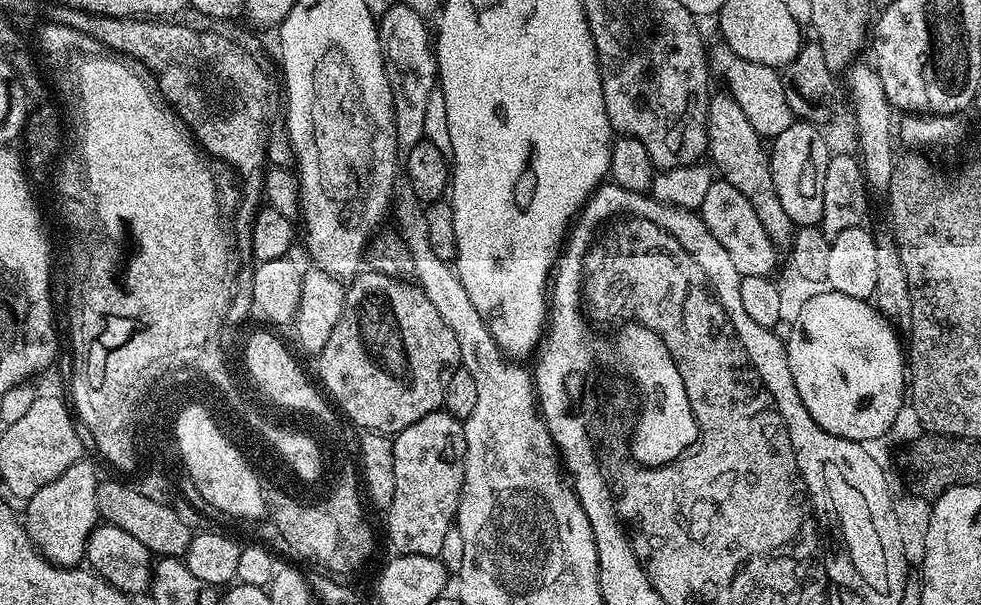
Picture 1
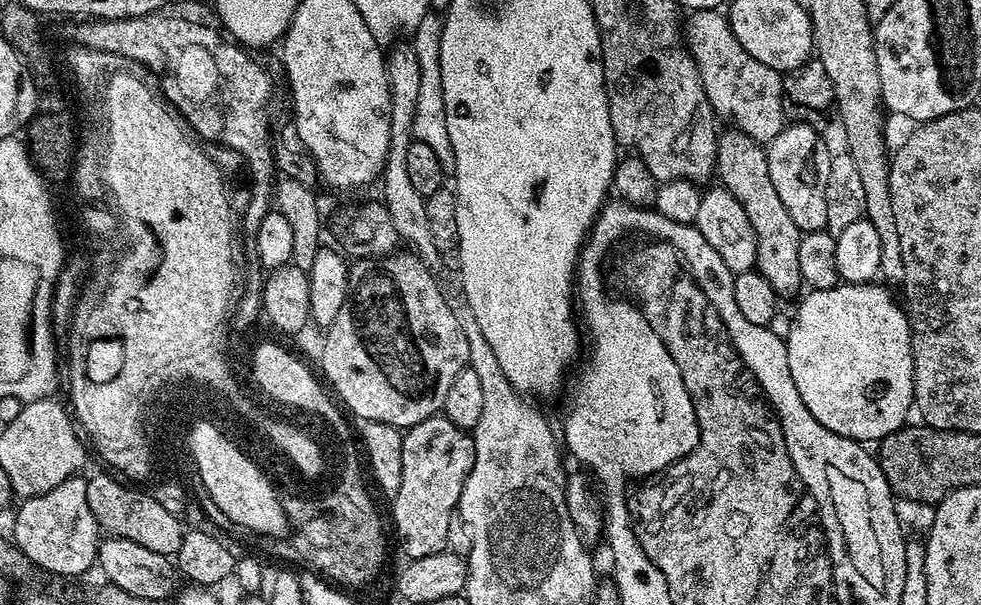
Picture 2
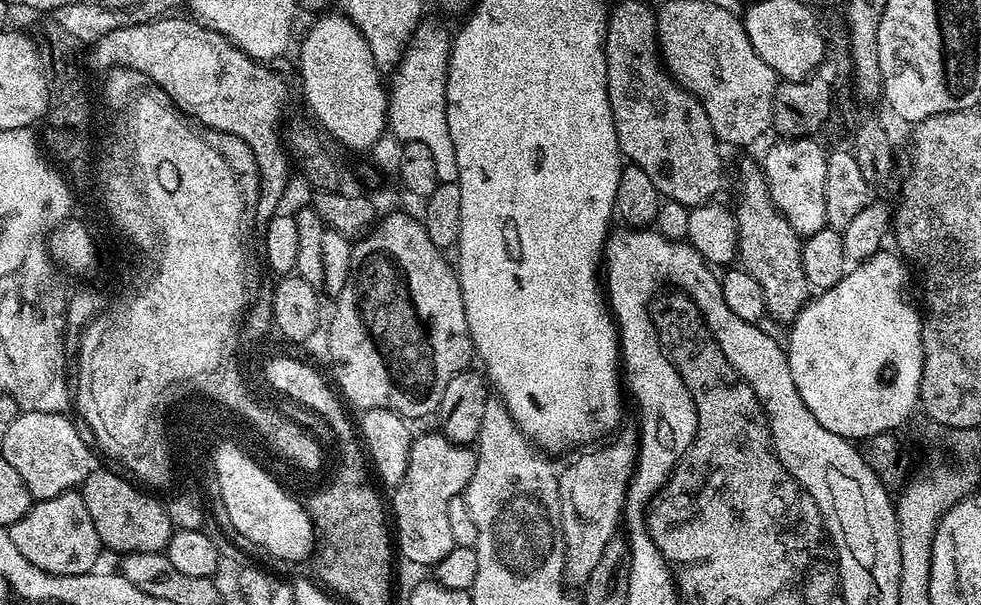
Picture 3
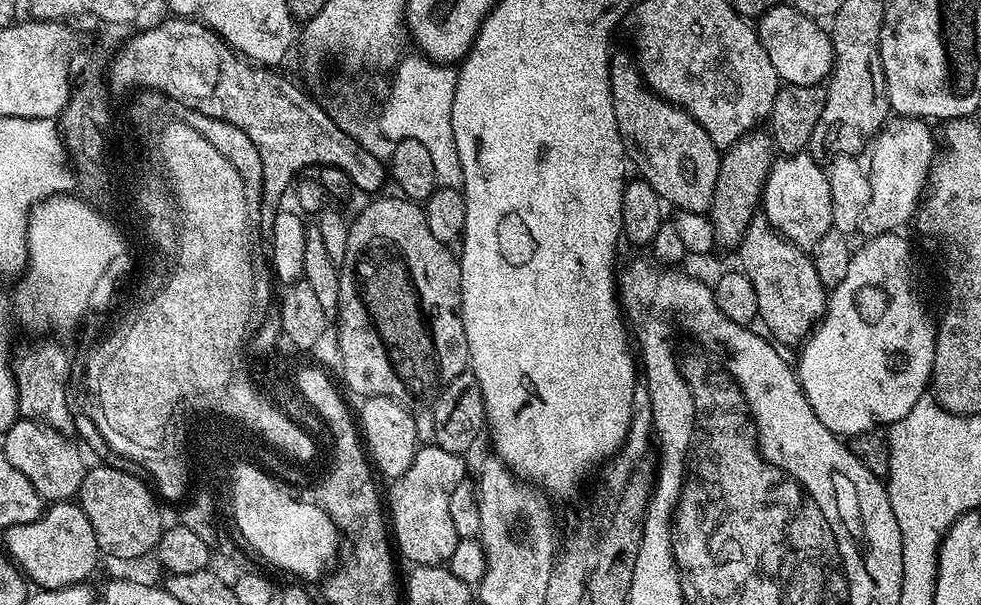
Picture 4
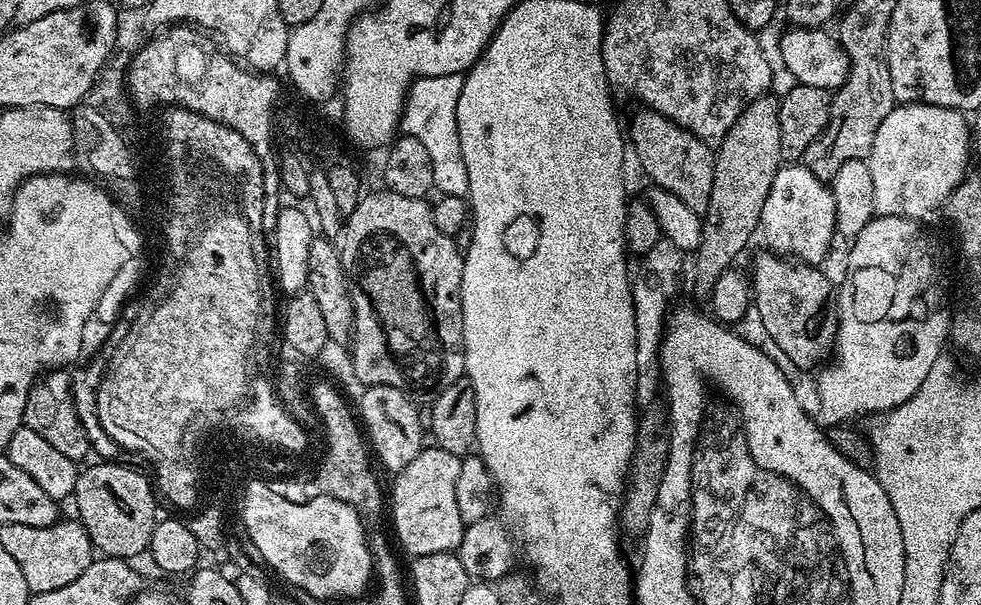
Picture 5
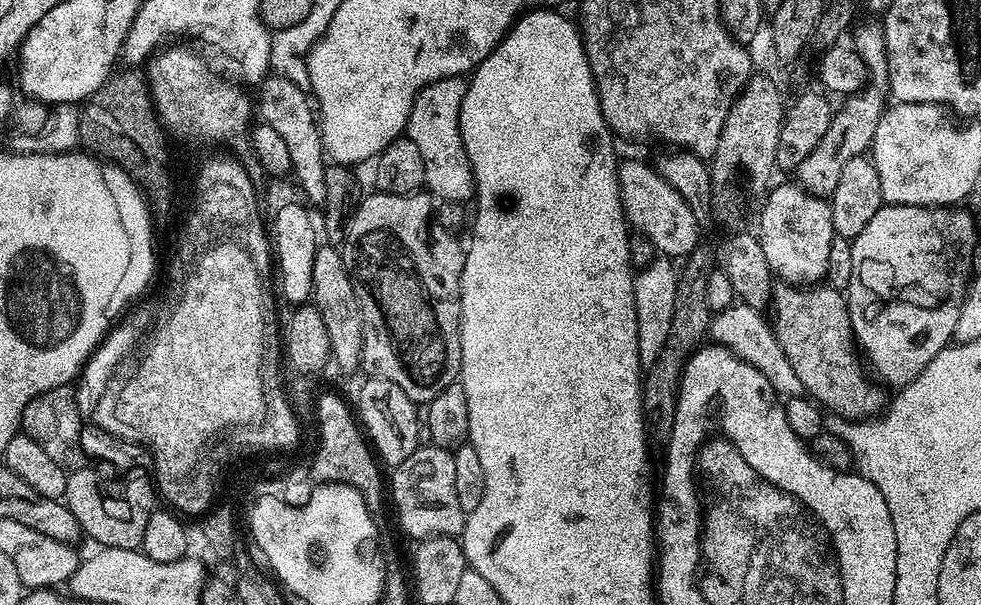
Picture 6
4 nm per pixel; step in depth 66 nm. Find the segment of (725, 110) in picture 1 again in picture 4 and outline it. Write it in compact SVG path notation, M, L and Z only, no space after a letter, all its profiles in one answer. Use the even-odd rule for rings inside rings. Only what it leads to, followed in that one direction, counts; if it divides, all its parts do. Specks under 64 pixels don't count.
M757 214L746 226L738 251L739 271L744 272L754 286L754 294L758 297L758 320L768 327L767 335L780 346L803 345L808 333L816 327L818 318L828 309L829 298L824 283L814 270L811 255L780 235L762 214Z

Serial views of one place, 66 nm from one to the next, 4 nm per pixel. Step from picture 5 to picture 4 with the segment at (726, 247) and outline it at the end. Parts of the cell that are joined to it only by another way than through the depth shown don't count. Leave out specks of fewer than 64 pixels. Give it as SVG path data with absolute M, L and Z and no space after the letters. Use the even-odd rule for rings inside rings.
M753 130L736 144L726 149L720 158L720 173L714 186L714 198L710 209L712 229L717 245L739 245L746 234L746 226L758 214L764 195L764 183L772 169L774 145L767 131Z

